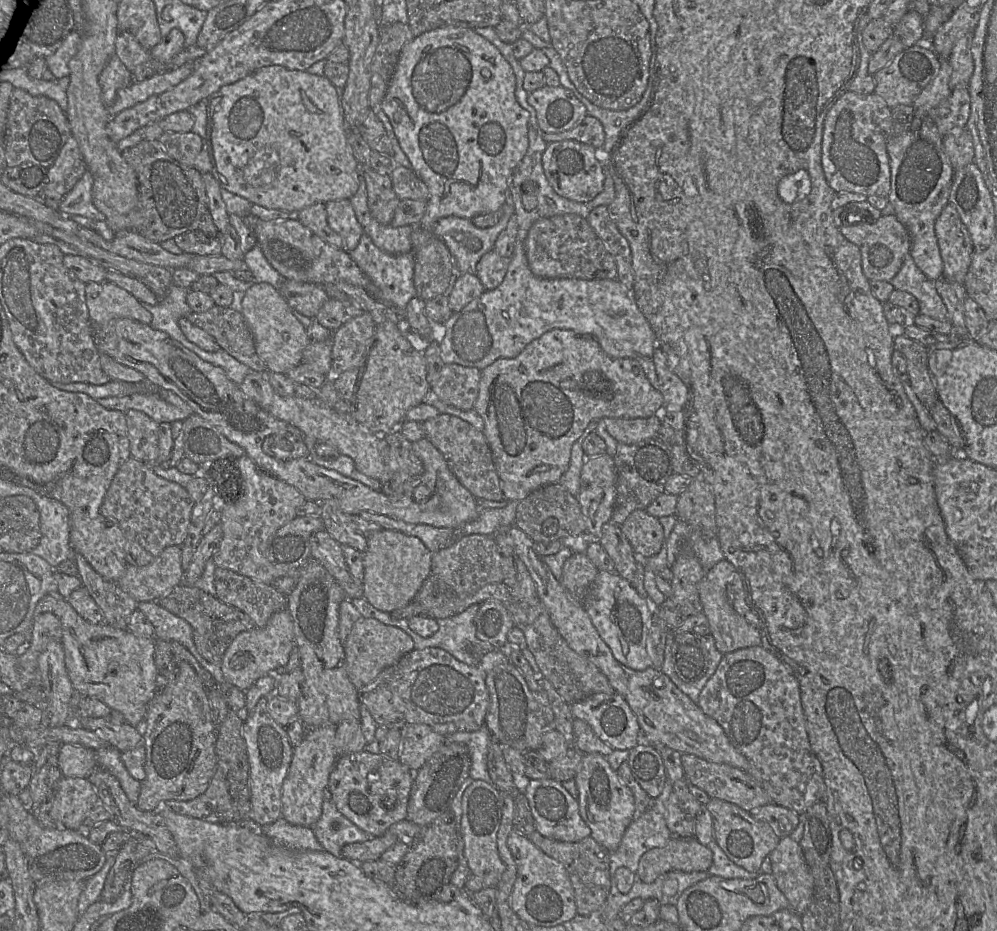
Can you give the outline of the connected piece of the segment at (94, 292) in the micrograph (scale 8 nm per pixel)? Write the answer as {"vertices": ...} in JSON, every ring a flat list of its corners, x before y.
{"vertices":[[114,283,85,284,86,304,93,328,105,326,116,318,129,318,150,324,152,315,126,290]]}

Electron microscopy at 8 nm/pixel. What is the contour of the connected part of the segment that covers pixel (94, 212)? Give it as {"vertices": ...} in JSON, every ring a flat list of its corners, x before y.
{"vertices":[[87,170,59,204,63,215,80,215,92,220,105,221,105,216,92,200,93,177]]}

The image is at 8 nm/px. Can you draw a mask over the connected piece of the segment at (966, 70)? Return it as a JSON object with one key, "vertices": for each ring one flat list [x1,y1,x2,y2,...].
{"vertices":[[966,33,953,46,948,61,951,67,950,90,968,87,974,62,971,52,973,33]]}

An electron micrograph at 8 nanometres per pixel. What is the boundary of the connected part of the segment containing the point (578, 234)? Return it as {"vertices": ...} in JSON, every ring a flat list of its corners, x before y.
{"vertices":[[564,214,537,220,525,241,531,272,540,278,617,279,616,261,587,218]]}

